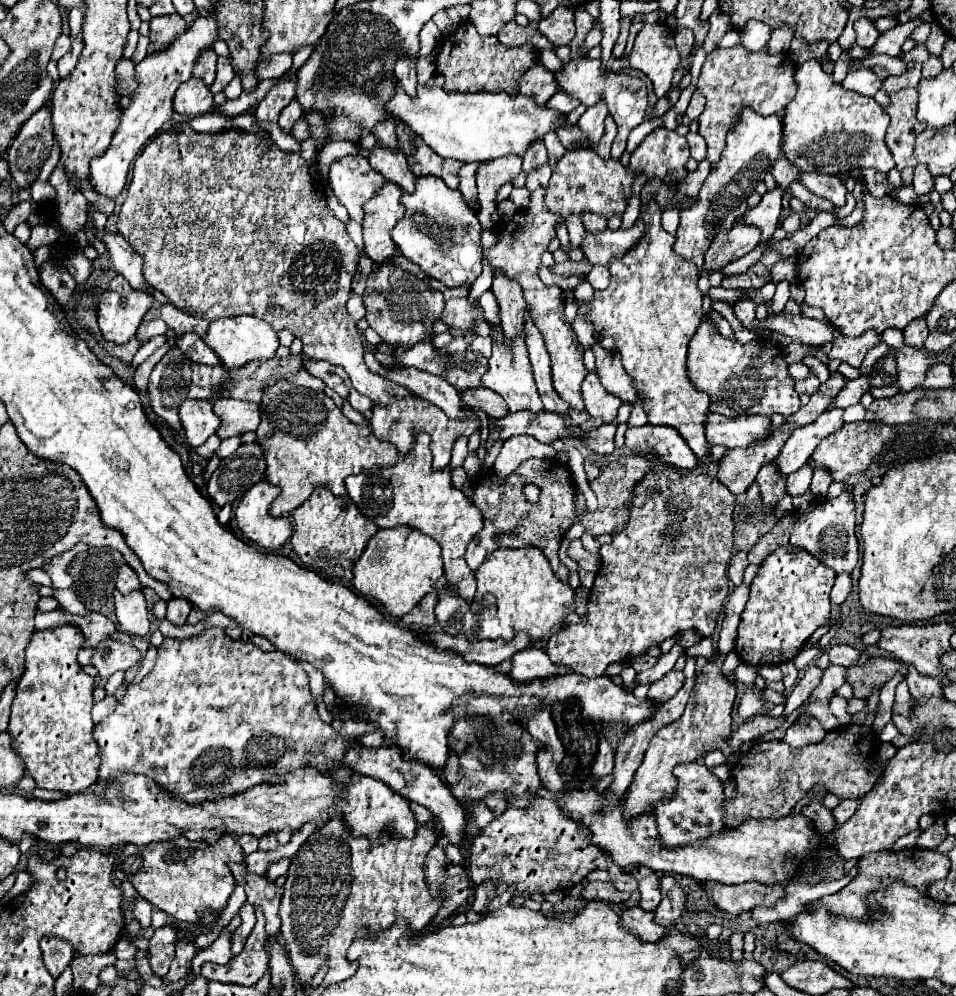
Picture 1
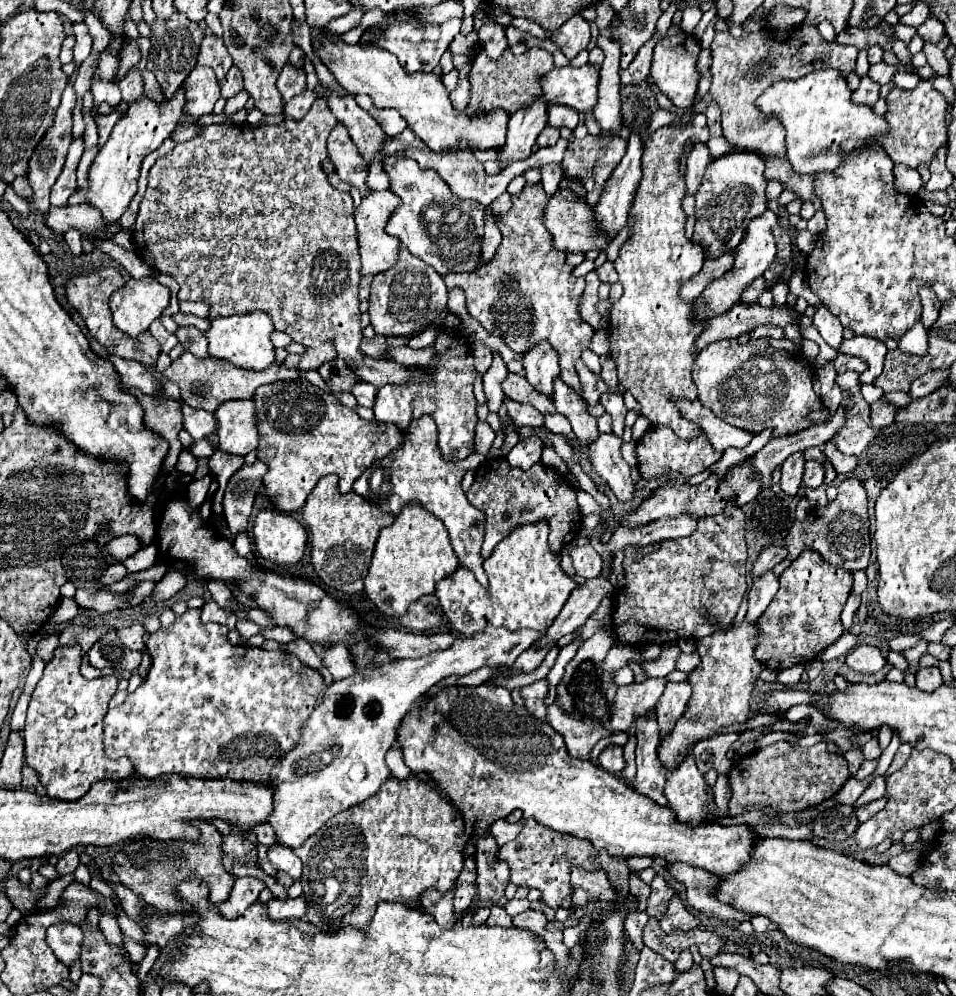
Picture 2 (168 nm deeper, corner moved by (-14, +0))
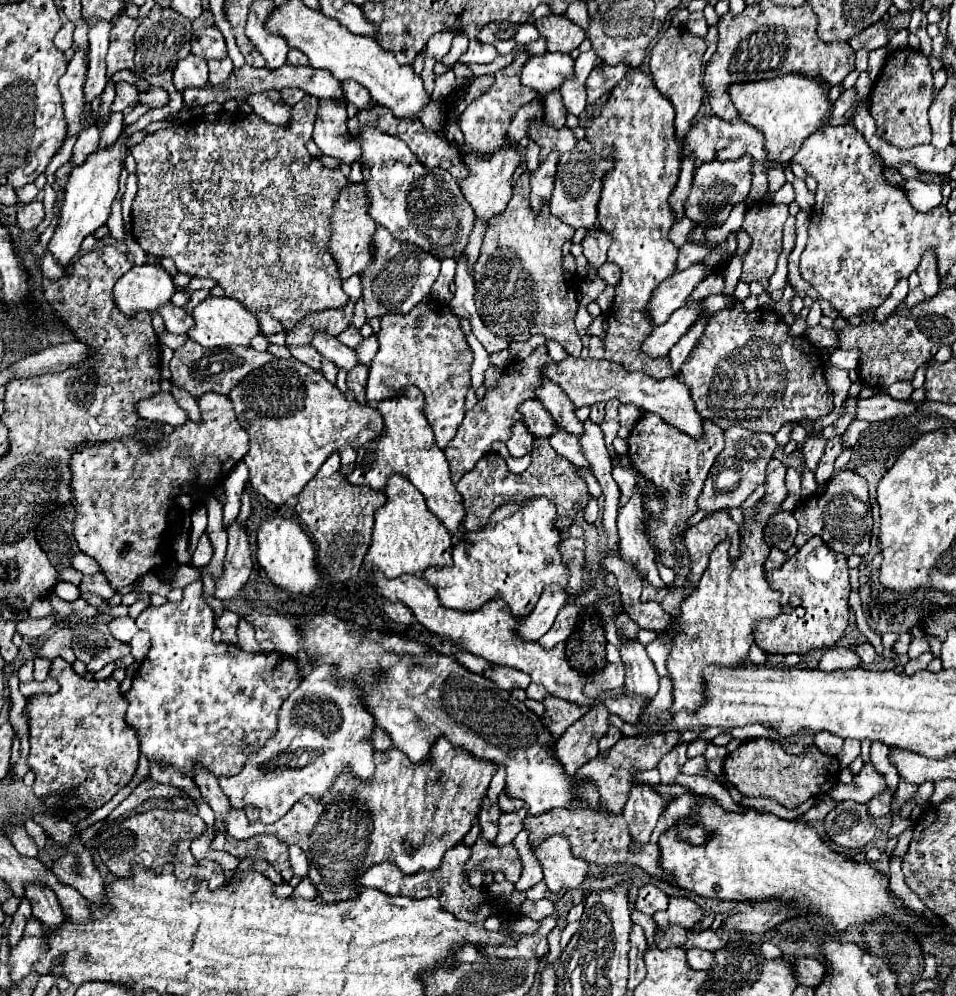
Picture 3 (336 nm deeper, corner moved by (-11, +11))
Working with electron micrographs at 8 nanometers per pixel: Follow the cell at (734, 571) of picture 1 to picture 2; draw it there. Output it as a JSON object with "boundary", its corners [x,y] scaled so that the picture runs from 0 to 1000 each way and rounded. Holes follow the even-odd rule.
{"boundary":[[[803,547],[803,549],[799,549],[797,553],[795,553],[795,557],[793,557],[793,561],[787,565],[787,579],[791,581],[791,579],[795,579],[797,575],[801,575],[801,573],[805,573],[812,565],[816,565],[818,561],[822,559],[822,551],[816,547]]]}

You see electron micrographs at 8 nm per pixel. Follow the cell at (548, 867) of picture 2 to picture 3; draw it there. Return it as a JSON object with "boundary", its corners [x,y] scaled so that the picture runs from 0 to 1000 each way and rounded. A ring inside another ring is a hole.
{"boundary":[[[589,811],[589,813],[574,813],[572,817],[566,817],[566,819],[553,819],[549,823],[549,831],[555,833],[555,837],[553,837],[555,845],[566,845],[578,837],[593,839],[597,843],[599,857],[610,859],[610,862],[616,866],[624,868],[660,867],[691,884],[700,884],[689,869],[689,851],[685,847],[677,845],[668,851],[668,855],[660,853],[662,843],[660,843],[657,828],[651,818],[631,817],[631,815],[610,811],[606,811],[606,813]]]}

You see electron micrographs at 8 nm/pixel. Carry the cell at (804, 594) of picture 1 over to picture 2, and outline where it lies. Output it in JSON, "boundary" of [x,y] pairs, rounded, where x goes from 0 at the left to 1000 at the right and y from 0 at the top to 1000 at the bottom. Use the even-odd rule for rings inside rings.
{"boundary":[[[839,553],[816,577],[816,591],[793,621],[793,648],[789,660],[803,672],[818,674],[833,666],[854,662],[881,638],[879,615],[891,591],[891,575],[870,569],[854,553]]]}

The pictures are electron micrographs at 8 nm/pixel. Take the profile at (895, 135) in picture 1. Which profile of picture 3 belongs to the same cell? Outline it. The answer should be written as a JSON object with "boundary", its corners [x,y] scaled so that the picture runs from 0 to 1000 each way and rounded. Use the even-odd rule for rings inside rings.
{"boundary":[[[940,48],[928,56],[919,80],[913,84],[909,94],[909,112],[917,124],[917,135],[932,147],[942,151],[972,145],[974,127],[970,120],[970,110],[978,98],[976,74],[970,56],[963,50]]]}

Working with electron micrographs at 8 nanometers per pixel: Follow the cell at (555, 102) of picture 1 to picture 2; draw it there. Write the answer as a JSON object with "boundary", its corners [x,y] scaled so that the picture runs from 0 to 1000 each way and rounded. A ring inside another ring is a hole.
{"boundary":[[[575,105],[573,107],[573,126],[600,130],[605,126],[605,111],[592,109],[592,105]]]}

